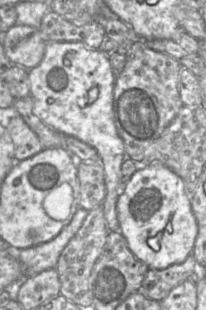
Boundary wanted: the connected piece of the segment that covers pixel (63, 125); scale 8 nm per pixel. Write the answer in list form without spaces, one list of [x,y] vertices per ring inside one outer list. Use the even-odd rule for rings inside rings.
[[[46,42],[43,59],[38,66],[28,71],[28,78],[29,78],[29,83],[30,83],[30,97],[32,98],[32,101],[33,101],[33,111],[36,114],[36,116],[50,128],[64,134],[65,136],[75,137],[79,139],[80,141],[96,149],[100,157],[101,164],[104,169],[106,196],[102,203],[102,206],[104,209],[104,215],[105,215],[105,219],[107,222],[107,227],[110,231],[120,232],[120,225],[119,225],[118,216],[117,216],[117,200],[125,186],[123,185],[122,178],[121,178],[121,165],[124,159],[130,159],[130,157],[125,154],[124,143],[117,132],[117,128],[116,128],[115,121],[114,121],[113,89],[114,89],[116,76],[113,72],[113,69],[109,60],[109,56],[107,56],[106,54],[104,54],[98,49],[88,48],[81,42]]]

